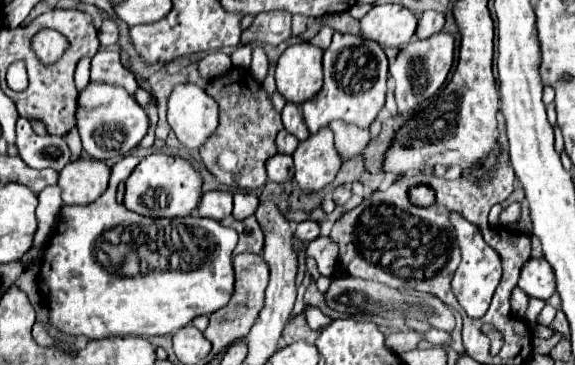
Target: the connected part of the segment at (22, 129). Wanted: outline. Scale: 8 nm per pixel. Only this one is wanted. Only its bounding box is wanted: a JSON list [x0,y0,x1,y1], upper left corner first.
[16,119,70,169]

